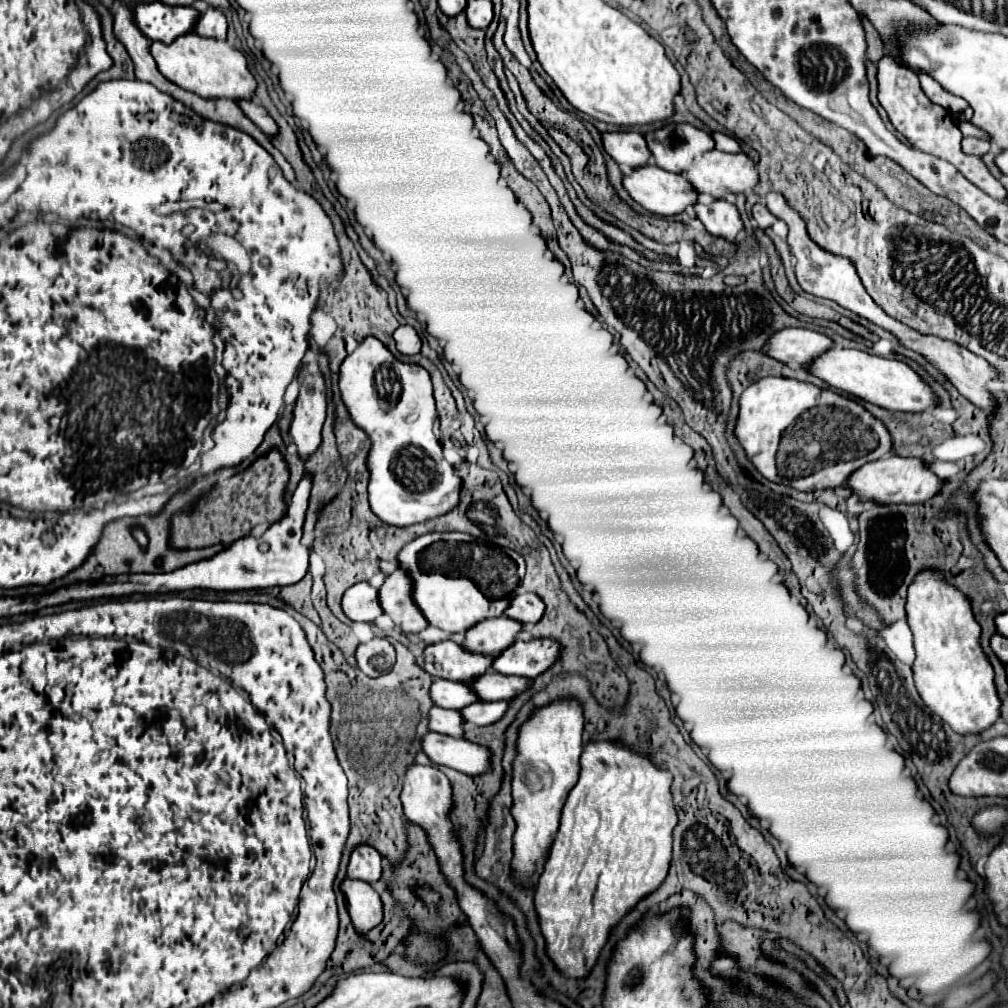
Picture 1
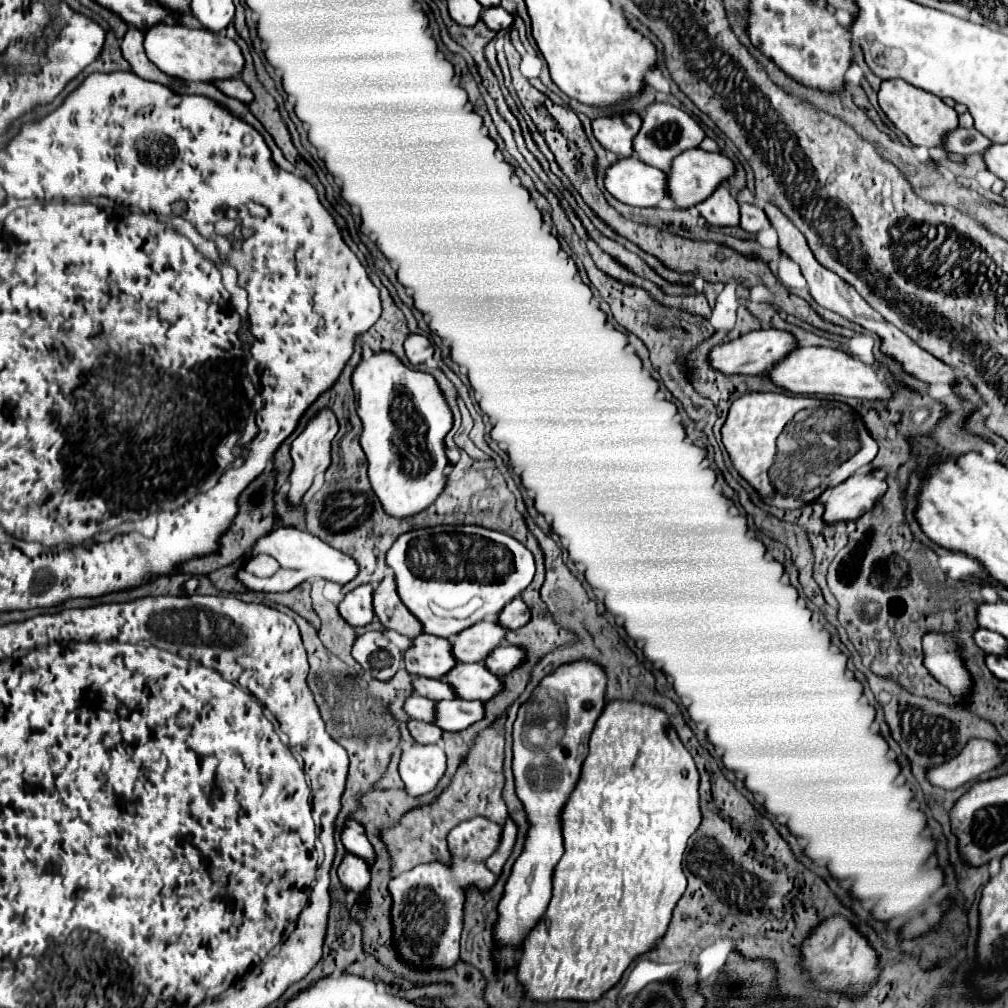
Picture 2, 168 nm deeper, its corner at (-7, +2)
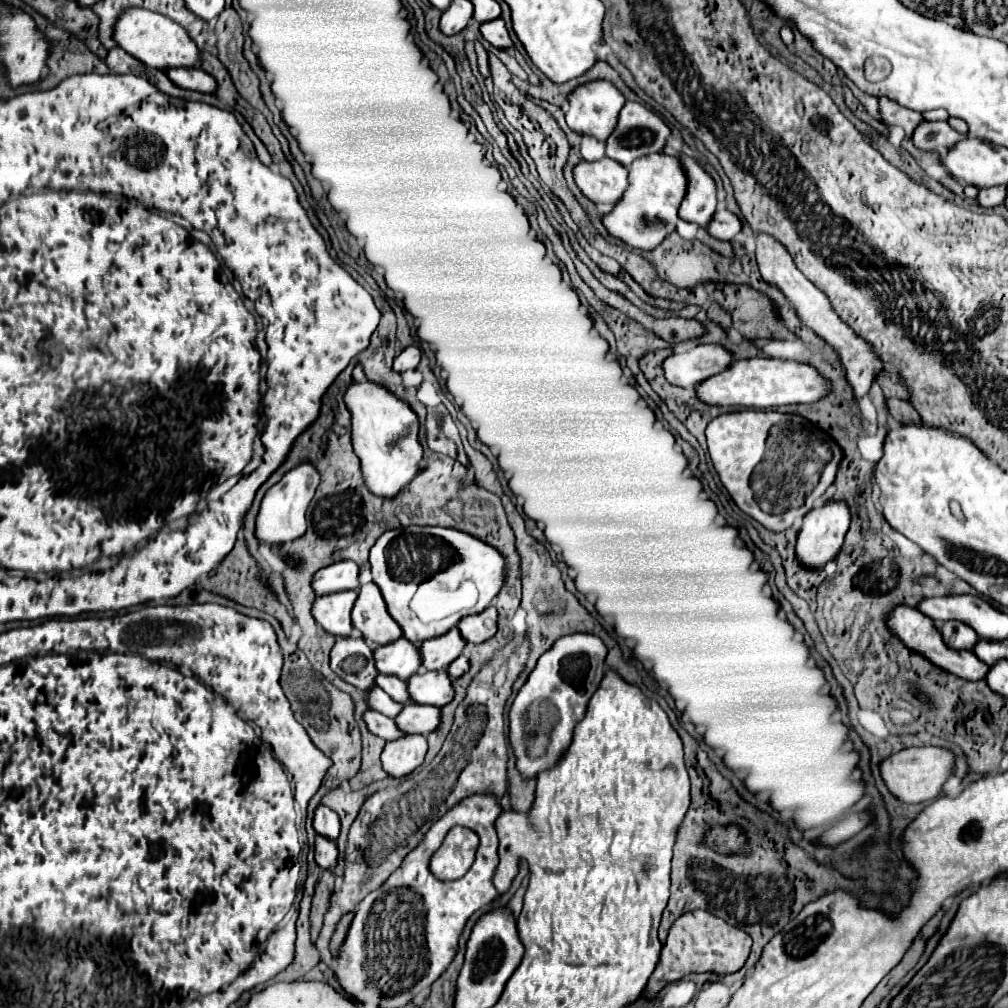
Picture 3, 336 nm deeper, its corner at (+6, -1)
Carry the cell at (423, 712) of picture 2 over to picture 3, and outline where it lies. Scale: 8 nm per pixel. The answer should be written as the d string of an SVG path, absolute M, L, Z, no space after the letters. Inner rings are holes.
M372 687L372 691L368 691L368 695L364 695L364 699L366 699L366 703L368 703L370 709L380 711L380 713L392 717L392 719L394 719L394 717L402 711L402 707L404 707L402 703L396 703L394 699L390 699L380 687Z

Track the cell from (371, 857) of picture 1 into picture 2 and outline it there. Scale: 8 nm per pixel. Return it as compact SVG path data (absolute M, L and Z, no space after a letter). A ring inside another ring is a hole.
M355 820L347 822L345 830L341 832L341 840L343 840L343 846L347 848L347 852L351 852L353 856L359 856L369 866L375 862L377 856L375 856L373 846L369 846L369 840L365 836L365 828L361 828L361 824L357 824Z

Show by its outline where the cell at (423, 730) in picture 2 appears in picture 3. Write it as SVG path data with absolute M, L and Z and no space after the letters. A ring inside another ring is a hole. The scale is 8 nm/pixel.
M368 709L368 711L364 711L362 719L364 719L368 731L372 731L372 735L378 735L378 737L382 737L386 741L392 741L392 739L398 739L398 737L404 735L390 717L386 717L386 715L378 713L378 711Z

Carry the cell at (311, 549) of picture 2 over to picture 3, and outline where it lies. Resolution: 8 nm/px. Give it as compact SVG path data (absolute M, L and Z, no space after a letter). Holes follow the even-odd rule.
M340 561L332 563L324 569L320 569L314 575L312 587L316 595L326 595L334 591L346 591L346 589L358 589L358 565L354 561Z

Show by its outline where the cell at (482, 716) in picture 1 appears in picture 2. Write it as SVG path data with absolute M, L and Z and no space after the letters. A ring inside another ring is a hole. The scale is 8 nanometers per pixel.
M441 700L437 704L437 726L449 732L465 730L471 724L483 720L485 702L469 702L469 700Z

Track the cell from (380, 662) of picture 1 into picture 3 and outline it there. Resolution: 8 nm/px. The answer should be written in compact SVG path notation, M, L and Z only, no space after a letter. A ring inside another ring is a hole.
M360 637L336 639L330 651L330 669L360 691L368 691L378 675L372 661L372 649Z

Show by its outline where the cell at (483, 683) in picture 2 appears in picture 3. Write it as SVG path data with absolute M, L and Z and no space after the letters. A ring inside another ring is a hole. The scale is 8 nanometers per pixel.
M436 671L412 675L412 679L408 681L408 693L412 695L414 703L434 705L434 707L442 707L454 697L452 679L446 673L436 673Z

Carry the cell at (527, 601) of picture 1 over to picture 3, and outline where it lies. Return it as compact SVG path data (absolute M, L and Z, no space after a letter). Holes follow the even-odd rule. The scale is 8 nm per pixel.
M488 605L488 609L482 611L480 615L470 615L468 619L460 619L458 629L462 639L468 643L484 643L496 633L496 619L498 613L492 605Z

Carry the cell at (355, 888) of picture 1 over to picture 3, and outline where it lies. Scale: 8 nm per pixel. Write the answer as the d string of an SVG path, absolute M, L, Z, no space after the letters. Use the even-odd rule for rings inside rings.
M316 835L316 841L314 841L314 859L316 859L316 863L322 869L328 869L338 859L336 843L330 841L330 839L324 839L322 835Z

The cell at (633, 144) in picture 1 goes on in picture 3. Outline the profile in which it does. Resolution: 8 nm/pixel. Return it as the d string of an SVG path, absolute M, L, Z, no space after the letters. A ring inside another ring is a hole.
M590 81L578 85L568 95L570 107L566 123L576 133L586 133L598 141L606 141L624 103L624 95L610 81Z

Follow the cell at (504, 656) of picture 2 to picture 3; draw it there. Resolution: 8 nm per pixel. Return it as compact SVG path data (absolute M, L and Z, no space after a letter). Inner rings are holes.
M464 655L456 657L456 659L454 659L454 661L448 665L448 669L446 669L446 673L450 675L450 679L462 677L466 671L468 671L468 659L466 659Z

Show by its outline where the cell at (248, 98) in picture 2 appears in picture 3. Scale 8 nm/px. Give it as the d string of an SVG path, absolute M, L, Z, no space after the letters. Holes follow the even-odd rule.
M178 67L172 71L164 71L168 75L168 79L172 79L172 83L176 83L182 89L190 89L190 91L200 91L200 93L214 93L216 91L216 81L202 69L194 69L188 71L188 67Z

